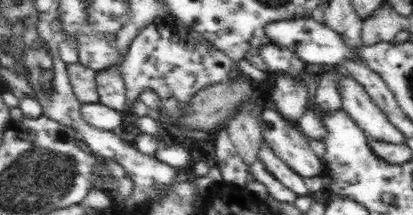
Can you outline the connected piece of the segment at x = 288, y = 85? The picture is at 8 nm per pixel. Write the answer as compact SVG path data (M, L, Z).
M306 67L300 71L298 80L291 74L277 75L273 93L271 93L277 112L294 125L299 118L302 118L301 114L306 110L307 95L309 95L307 77L309 72Z

